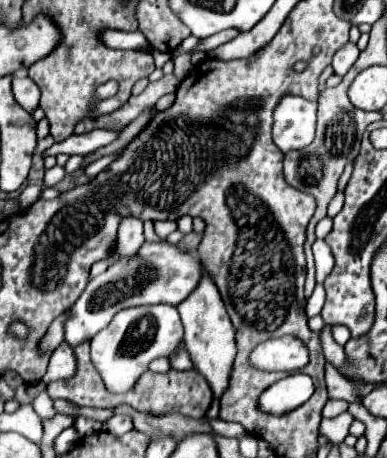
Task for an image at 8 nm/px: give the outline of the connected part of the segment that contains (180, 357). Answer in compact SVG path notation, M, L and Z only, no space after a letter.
M181 344L169 354L169 366L173 370L189 370L189 368L193 368L191 360L189 360L189 354L185 352L185 348Z

